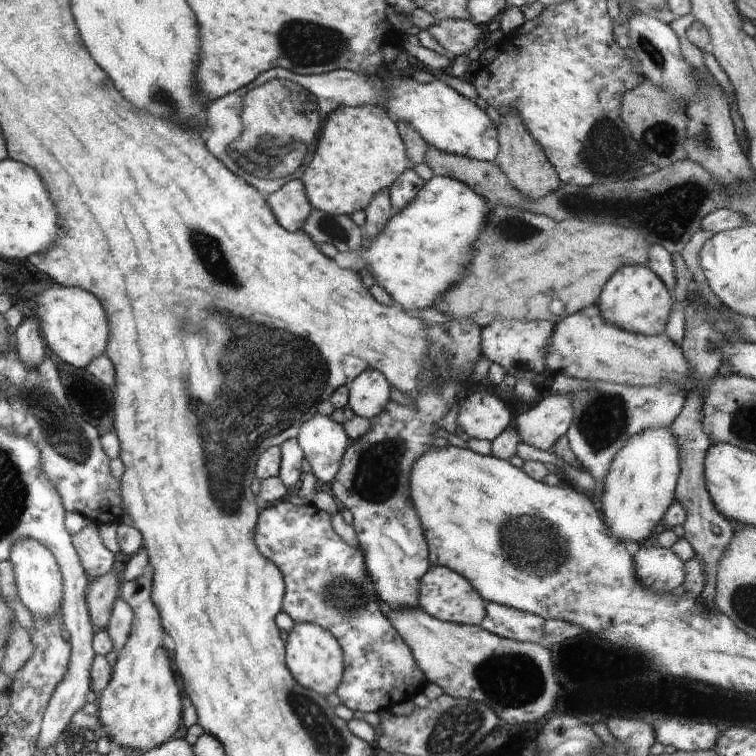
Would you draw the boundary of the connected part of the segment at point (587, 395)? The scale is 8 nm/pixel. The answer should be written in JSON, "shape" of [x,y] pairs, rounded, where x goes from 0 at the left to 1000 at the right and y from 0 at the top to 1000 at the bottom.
{"shape":[[[780,503],[776,511],[774,516],[754,519],[759,548],[749,579],[753,582],[758,603],[762,603],[769,616],[776,619],[788,635],[788,647],[782,655],[791,665],[811,603],[817,601],[817,595],[828,587],[833,577],[844,577],[852,569],[886,563],[899,548],[909,519],[897,508],[849,512]]]}

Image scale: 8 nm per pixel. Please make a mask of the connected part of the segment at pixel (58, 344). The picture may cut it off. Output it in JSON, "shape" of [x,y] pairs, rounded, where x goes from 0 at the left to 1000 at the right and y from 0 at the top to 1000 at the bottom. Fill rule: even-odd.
{"shape":[[[82,377],[79,381],[63,381],[48,392],[44,413],[53,429],[60,458],[79,479],[90,479],[101,487],[115,487],[130,471],[135,471],[143,431],[132,399],[119,386]]]}

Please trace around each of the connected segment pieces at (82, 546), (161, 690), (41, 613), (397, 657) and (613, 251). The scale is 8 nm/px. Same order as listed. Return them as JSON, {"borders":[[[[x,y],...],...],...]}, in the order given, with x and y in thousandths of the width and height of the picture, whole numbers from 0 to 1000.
{"borders":[[[[115,688],[115,694],[94,709],[95,720],[103,731],[108,751],[120,766],[132,765],[148,754],[151,731],[138,720],[130,708],[128,693]]],[[[193,759],[161,770],[159,778],[159,791],[175,803],[175,833],[148,882],[146,905],[128,926],[131,955],[140,964],[149,991],[160,987],[180,995],[196,995],[233,974],[238,960],[241,923],[220,862],[222,847],[217,844],[200,783],[198,762]]],[[[29,712],[16,722],[12,739],[17,747],[24,791],[37,804],[41,815],[61,823],[78,815],[85,798],[86,766],[70,730],[45,712]]],[[[377,661],[343,677],[336,717],[341,730],[369,749],[377,780],[373,808],[392,825],[410,824],[429,831],[444,844],[454,860],[455,894],[444,911],[452,931],[463,939],[508,943],[524,931],[533,931],[560,915],[566,902],[545,861],[503,804],[503,792],[484,755],[481,733],[475,722],[455,717],[439,700],[438,683],[415,667],[390,669]]],[[[652,272],[648,291],[622,339],[616,365],[595,386],[579,397],[577,407],[603,423],[622,423],[640,434],[653,423],[713,423],[743,426],[749,418],[788,403],[799,376],[823,352],[858,352],[860,317],[847,307],[825,299],[754,290],[743,294],[712,286],[688,275]]]]}

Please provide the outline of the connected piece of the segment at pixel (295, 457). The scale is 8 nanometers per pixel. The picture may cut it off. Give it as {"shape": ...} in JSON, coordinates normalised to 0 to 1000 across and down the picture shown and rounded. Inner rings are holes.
{"shape":[[[386,579],[372,587],[370,598],[370,616],[366,630],[376,638],[380,647],[386,646],[405,623],[399,593],[397,593],[393,579]]]}

